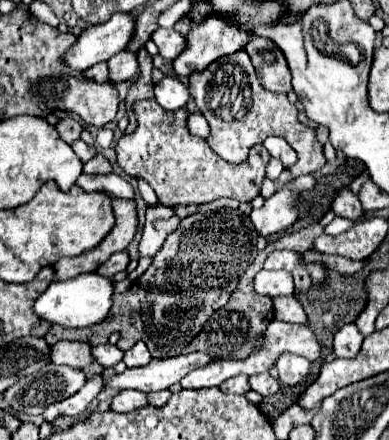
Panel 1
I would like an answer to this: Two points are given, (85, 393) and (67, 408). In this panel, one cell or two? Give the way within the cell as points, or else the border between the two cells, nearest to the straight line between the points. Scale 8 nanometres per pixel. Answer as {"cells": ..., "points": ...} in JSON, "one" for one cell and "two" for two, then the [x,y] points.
{"cells":"one","points":[[78,405]]}

